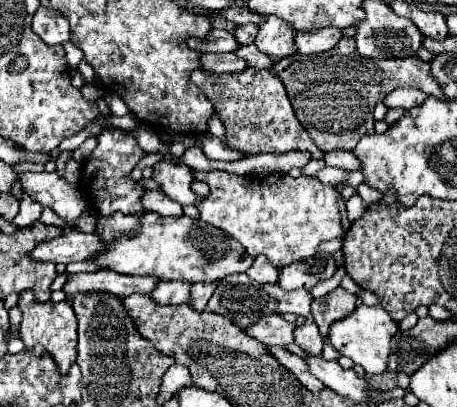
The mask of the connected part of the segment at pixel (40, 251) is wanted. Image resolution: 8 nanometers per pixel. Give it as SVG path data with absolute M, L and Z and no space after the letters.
M65 232L61 236L55 236L51 240L39 242L29 256L39 262L81 262L91 258L103 248L103 242L95 234L83 234L83 232Z

